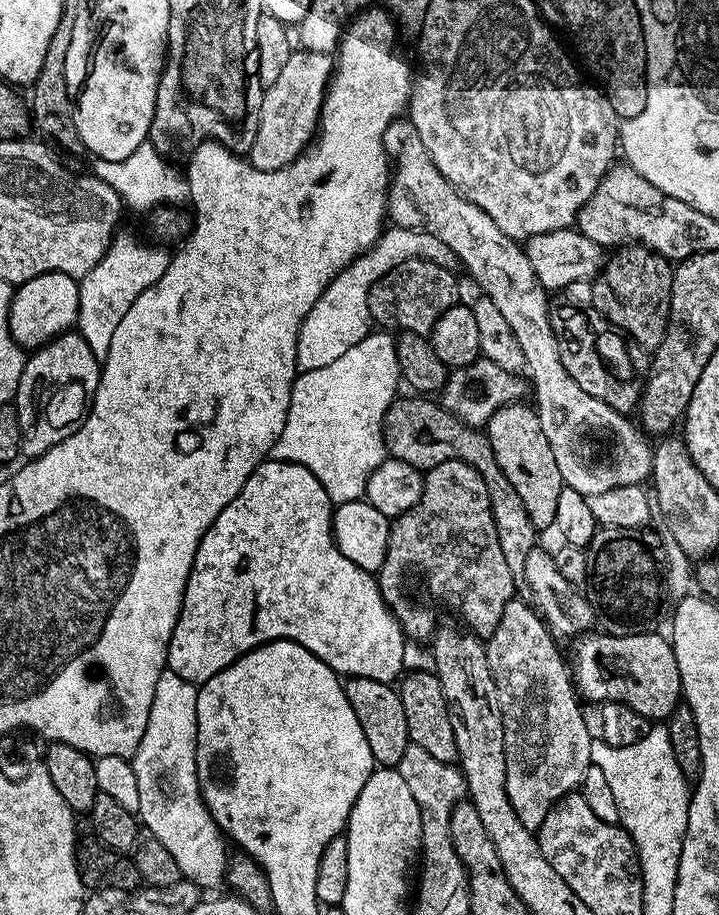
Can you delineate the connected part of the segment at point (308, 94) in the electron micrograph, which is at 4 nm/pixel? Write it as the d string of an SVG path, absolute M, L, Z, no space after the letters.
M292 51L278 79L264 89L262 114L258 114L258 134L254 134L254 146L246 153L254 167L258 170L282 170L282 166L303 154L316 135L333 71L334 60L329 53Z

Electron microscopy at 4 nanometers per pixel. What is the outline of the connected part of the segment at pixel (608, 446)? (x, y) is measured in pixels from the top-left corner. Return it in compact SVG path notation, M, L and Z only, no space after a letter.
M398 118L388 128L388 135L384 138L384 149L388 151L389 157L394 161L394 175L388 185L388 216L391 223L397 228L413 228L414 230L422 230L434 234L438 238L442 238L442 242L446 242L446 246L450 246L450 250L454 250L457 261L476 279L476 284L481 288L483 295L487 299L494 302L494 306L498 306L498 310L506 317L506 323L510 325L510 330L514 330L514 338L518 338L518 346L522 346L522 354L526 354L526 376L530 381L530 388L536 391L536 400L534 399L534 407L536 413L540 415L542 422L542 430L546 433L546 439L550 441L550 450L554 450L554 462L558 462L558 474L562 474L565 485L574 490L578 490L578 494L583 496L597 496L598 494L606 494L606 490L614 490L618 486L634 486L635 484L643 485L652 474L652 455L653 445L647 444L645 433L641 431L635 423L631 424L629 417L622 412L616 412L610 406L606 406L606 402L602 402L598 398L594 398L590 394L586 394L586 390L582 390L582 386L578 386L578 382L574 382L574 378L570 378L570 374L566 370L566 366L562 366L560 361L560 353L562 351L559 340L556 339L554 330L552 329L552 314L550 311L549 293L538 282L534 266L530 262L527 251L517 241L512 240L506 234L502 234L502 230L498 230L498 226L494 226L494 218L490 218L490 214L486 214L482 210L478 210L478 206L474 206L474 202L470 202L462 193L446 180L442 174L442 170L438 170L438 166L434 166L434 162L430 158L430 154L426 154L426 146L422 146L422 138L418 138L418 130L414 130L411 120L407 118Z

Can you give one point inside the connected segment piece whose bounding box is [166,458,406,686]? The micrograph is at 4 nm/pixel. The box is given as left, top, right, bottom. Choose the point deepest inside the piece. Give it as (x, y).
(268, 568)

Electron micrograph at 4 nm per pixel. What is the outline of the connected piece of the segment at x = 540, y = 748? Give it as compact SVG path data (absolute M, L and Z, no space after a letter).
M520 598L512 599L506 606L506 610L502 610L502 622L498 622L498 630L494 630L494 634L487 637L486 640L488 661L492 667L494 682L498 686L498 702L502 706L502 718L504 719L504 741L506 742L506 794L510 794L510 802L514 806L518 818L522 818L522 822L533 830L540 829L542 822L546 818L546 814L550 814L550 810L561 798L563 798L563 796L579 789L582 778L586 774L586 770L593 764L590 758L590 746L594 739L594 733L588 728L585 709L583 707L580 709L581 701L578 699L578 693L576 691L574 677L570 671L569 661L566 659L566 656L560 653L560 648L556 643L558 643L557 637L553 635L548 625L544 623L540 613L536 611L531 603L525 602L525 604L523 604Z

